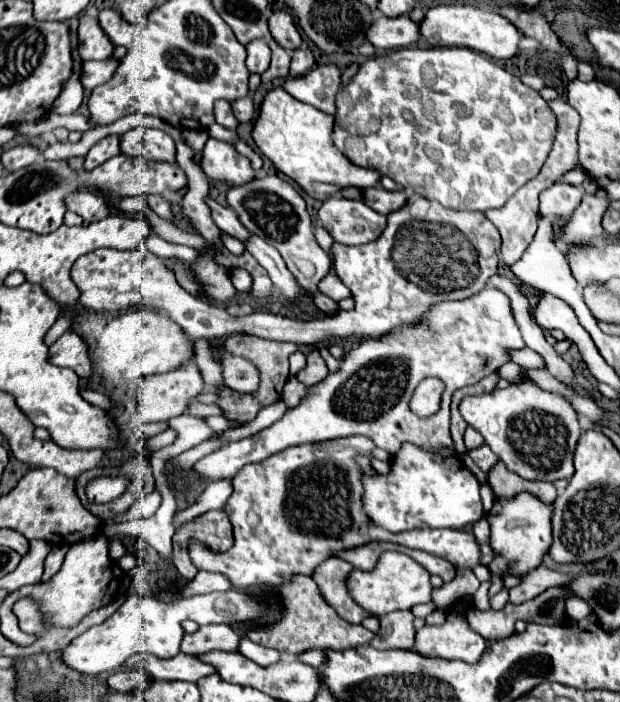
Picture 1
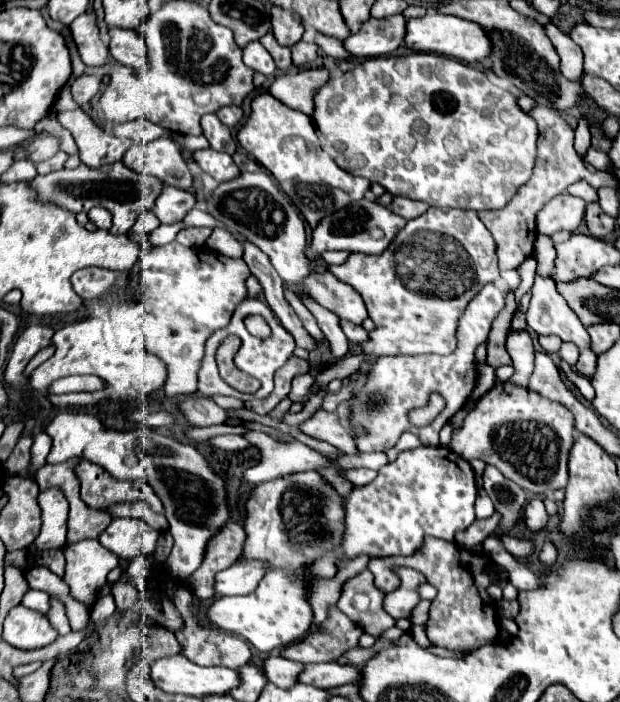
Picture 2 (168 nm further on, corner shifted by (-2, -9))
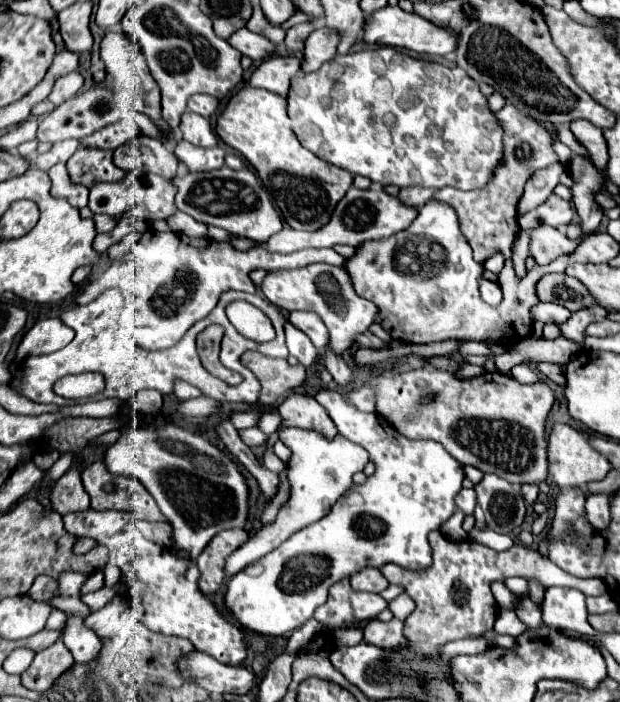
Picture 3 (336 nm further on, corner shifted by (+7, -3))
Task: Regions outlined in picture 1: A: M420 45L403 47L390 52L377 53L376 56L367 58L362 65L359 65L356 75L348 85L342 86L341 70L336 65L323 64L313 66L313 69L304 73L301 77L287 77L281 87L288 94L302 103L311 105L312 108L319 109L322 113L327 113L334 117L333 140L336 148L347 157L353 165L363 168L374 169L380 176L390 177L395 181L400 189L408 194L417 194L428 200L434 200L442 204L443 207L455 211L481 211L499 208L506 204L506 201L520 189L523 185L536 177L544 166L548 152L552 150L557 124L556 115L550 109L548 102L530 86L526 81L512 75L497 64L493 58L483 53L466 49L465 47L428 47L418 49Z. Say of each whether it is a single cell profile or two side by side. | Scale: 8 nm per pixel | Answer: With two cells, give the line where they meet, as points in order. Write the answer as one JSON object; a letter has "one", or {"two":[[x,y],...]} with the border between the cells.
{"A":{"two":[[341,85],[335,93],[335,112],[333,116]]}}

